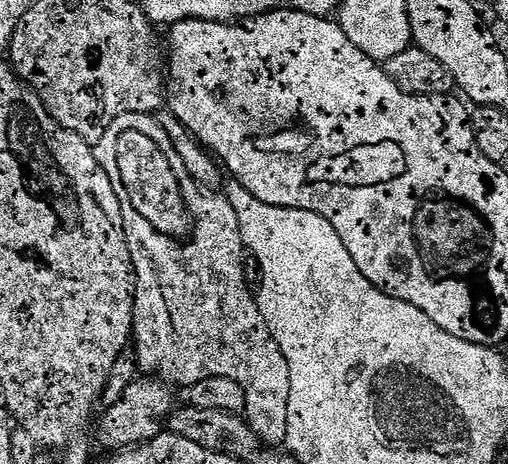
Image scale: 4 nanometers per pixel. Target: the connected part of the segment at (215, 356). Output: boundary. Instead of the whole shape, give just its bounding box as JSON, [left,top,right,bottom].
[103,113,290,447]

